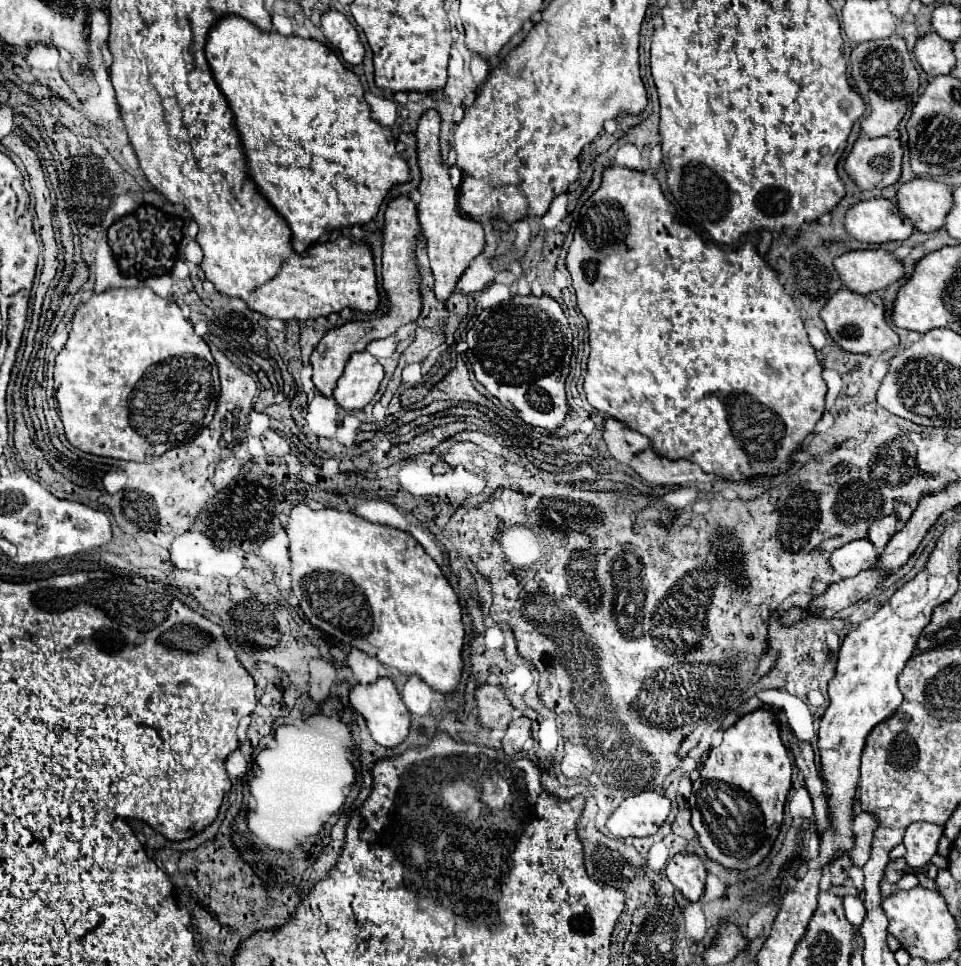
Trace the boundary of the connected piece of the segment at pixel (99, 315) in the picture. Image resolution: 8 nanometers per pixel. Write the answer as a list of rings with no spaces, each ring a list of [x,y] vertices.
[[[112,288],[102,294],[94,294],[84,306],[80,306],[72,318],[70,338],[68,338],[64,350],[56,356],[54,384],[56,384],[56,398],[60,404],[60,418],[64,422],[66,438],[70,440],[70,444],[88,454],[108,456],[108,458],[116,458],[116,460],[132,460],[132,462],[144,462],[144,458],[148,458],[148,456],[162,456],[166,450],[172,450],[176,446],[182,446],[182,444],[194,440],[200,434],[200,430],[210,424],[214,410],[216,410],[218,394],[220,394],[218,368],[214,364],[208,344],[200,336],[194,334],[192,324],[182,316],[176,302],[172,302],[170,298],[160,298],[150,288]]]

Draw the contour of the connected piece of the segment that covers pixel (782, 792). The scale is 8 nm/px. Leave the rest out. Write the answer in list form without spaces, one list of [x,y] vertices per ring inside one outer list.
[[[760,708],[744,714],[724,732],[718,748],[712,748],[700,778],[692,786],[692,828],[706,856],[726,870],[750,870],[770,852],[780,832],[784,802],[792,786],[792,762],[782,744],[780,728],[770,710]]]

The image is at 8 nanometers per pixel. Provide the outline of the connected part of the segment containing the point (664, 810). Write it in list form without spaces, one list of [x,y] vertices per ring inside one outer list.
[[[640,792],[626,798],[608,818],[610,834],[618,838],[652,836],[670,814],[670,798],[658,792]]]

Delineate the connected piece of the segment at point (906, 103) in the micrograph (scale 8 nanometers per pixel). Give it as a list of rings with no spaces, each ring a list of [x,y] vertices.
[[[890,36],[886,40],[870,40],[870,42],[856,44],[850,54],[850,64],[852,64],[852,78],[856,80],[858,92],[870,106],[870,114],[860,122],[862,132],[870,138],[892,134],[902,122],[902,118],[906,116],[920,88],[920,76],[912,64],[904,38]]]

